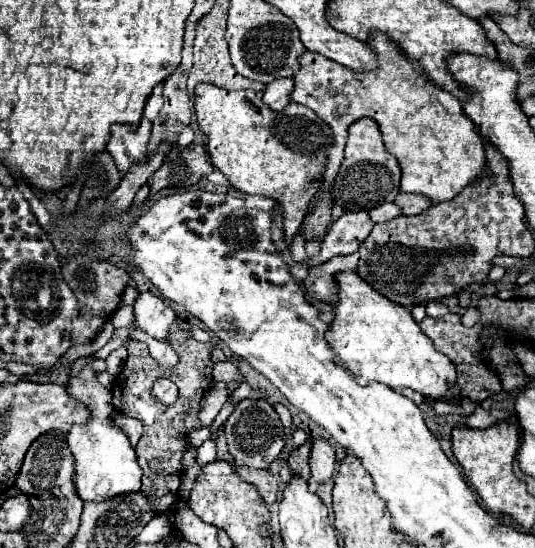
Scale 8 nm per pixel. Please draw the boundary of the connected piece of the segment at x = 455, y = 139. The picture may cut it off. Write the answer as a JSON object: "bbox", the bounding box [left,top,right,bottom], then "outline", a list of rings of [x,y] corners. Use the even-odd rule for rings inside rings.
{"bbox":[293,32,485,242],"outline":[[[371,32],[367,44],[377,54],[377,68],[369,72],[349,70],[313,52],[303,52],[299,56],[299,70],[297,76],[293,76],[293,102],[309,106],[329,124],[335,138],[327,152],[329,158],[319,188],[321,198],[313,204],[301,226],[305,242],[319,240],[331,224],[331,184],[343,162],[347,128],[363,116],[369,116],[379,124],[387,152],[397,158],[403,192],[415,192],[429,196],[433,202],[445,202],[457,196],[473,178],[481,176],[485,168],[483,138],[477,132],[477,126],[463,116],[465,112],[459,98],[425,80],[419,68],[413,66],[413,62],[399,52],[399,46],[383,32]]]}

